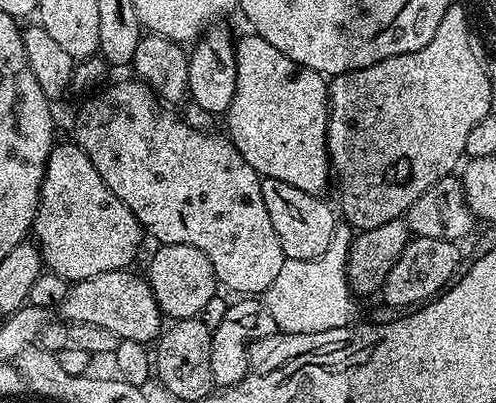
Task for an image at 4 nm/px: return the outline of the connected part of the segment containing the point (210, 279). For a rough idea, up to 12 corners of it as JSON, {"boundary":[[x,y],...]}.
{"boundary":[[159,244],[144,276],[163,318],[198,317],[220,289],[200,247]]}

